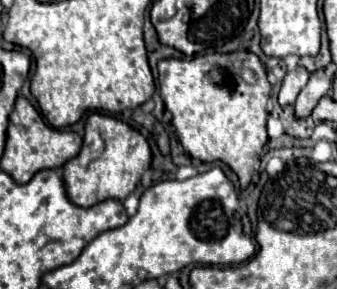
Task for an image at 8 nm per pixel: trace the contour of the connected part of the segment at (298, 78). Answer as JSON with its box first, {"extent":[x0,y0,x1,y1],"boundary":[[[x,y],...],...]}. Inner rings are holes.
{"extent":[278,67,310,105],"boundary":[[[296,67],[294,71],[288,71],[284,81],[282,81],[282,89],[278,95],[278,103],[280,105],[294,105],[300,89],[306,85],[310,73],[304,67]]]}

